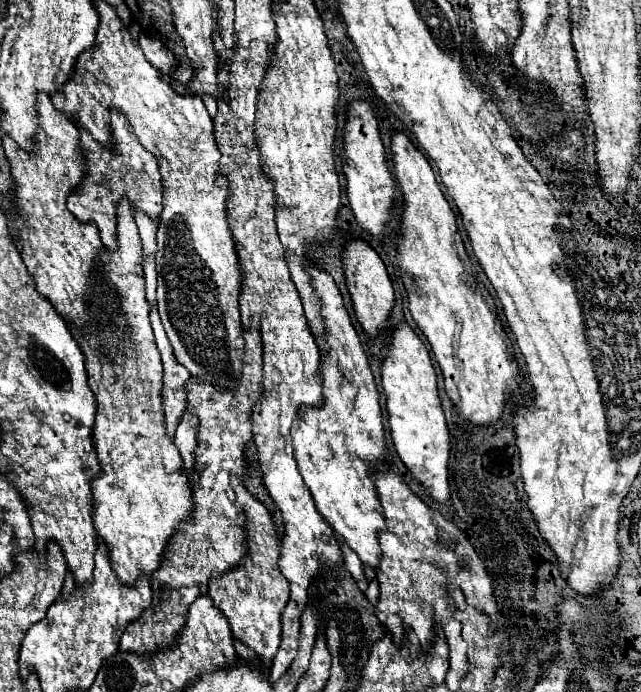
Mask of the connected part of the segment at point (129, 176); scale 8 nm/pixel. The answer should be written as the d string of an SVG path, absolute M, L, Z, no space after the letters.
M111 113L111 129L113 129L113 151L95 143L89 133L81 131L81 145L87 151L87 175L79 189L75 189L75 197L67 201L67 207L73 215L83 223L97 225L101 233L101 241L109 251L115 251L117 239L117 207L121 199L127 199L135 211L147 213L153 221L159 223L159 213L163 211L163 179L159 175L159 163L153 153L149 153L133 135L131 125L125 121L121 113Z

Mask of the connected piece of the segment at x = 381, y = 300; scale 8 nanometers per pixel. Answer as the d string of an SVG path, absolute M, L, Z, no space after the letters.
M353 239L353 241L349 241L349 245L345 247L345 253L343 253L343 269L345 269L347 289L349 289L351 299L353 299L355 315L357 315L361 327L365 329L367 335L379 337L385 331L385 325L391 317L391 309L395 305L393 283L387 275L387 269L383 265L383 261L379 259L379 255L365 241Z

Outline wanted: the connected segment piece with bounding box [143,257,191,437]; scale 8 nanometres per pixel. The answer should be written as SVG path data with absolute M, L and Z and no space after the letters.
M147 259L145 265L145 293L147 293L147 303L149 303L149 317L151 317L151 327L155 333L155 341L157 341L157 349L161 353L163 359L163 367L165 367L165 379L163 379L163 403L165 403L165 423L167 423L167 433L173 437L175 433L175 425L179 423L179 415L185 409L185 401L187 401L187 391L185 385L191 379L191 373L177 363L175 355L173 355L173 347L165 335L165 329L159 321L159 313L157 313L157 299L155 299L155 281L157 281L157 273L155 273L155 259Z

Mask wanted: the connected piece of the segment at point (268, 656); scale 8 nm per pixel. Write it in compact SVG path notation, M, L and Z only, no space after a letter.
M231 475L231 485L237 493L237 503L243 505L247 513L249 555L239 563L239 567L223 573L219 579L211 579L209 597L213 599L215 607L227 617L233 637L253 649L259 659L271 663L281 643L281 613L289 601L289 583L279 571L281 535L277 533L277 525L271 519L269 511L253 499L253 495L241 485L235 475Z

